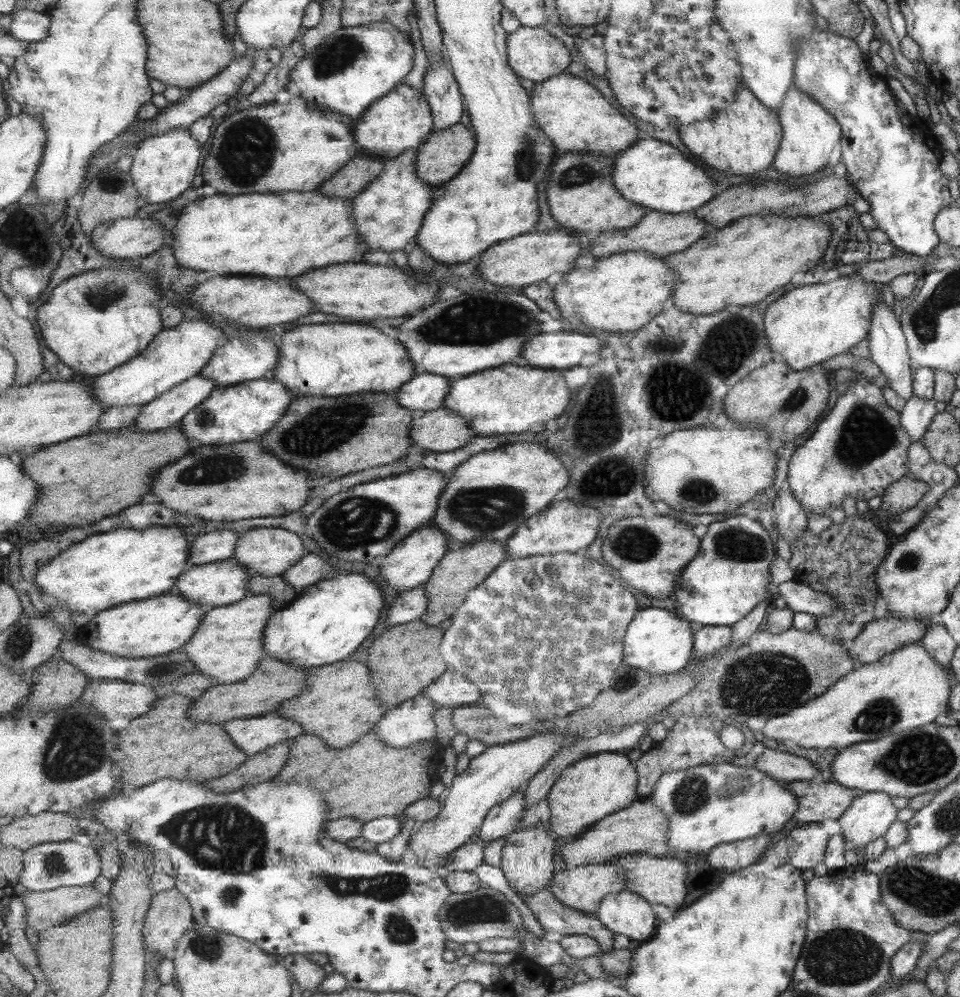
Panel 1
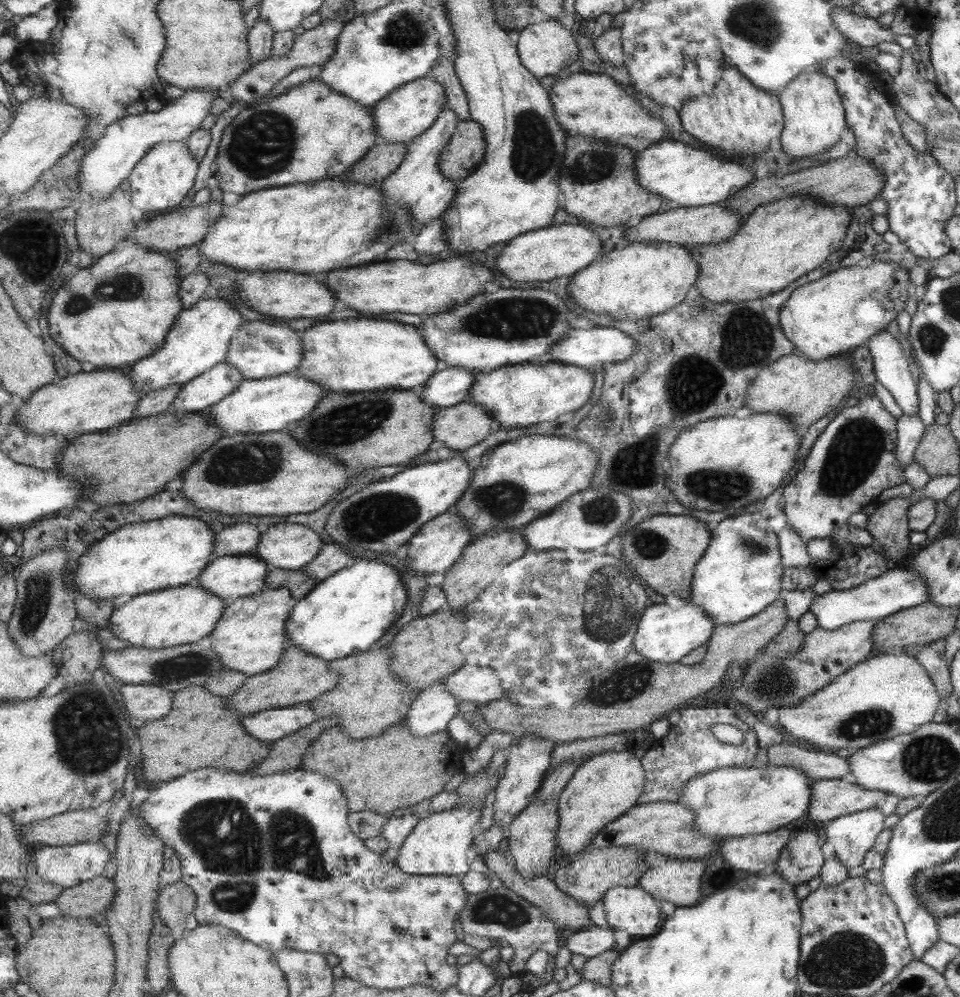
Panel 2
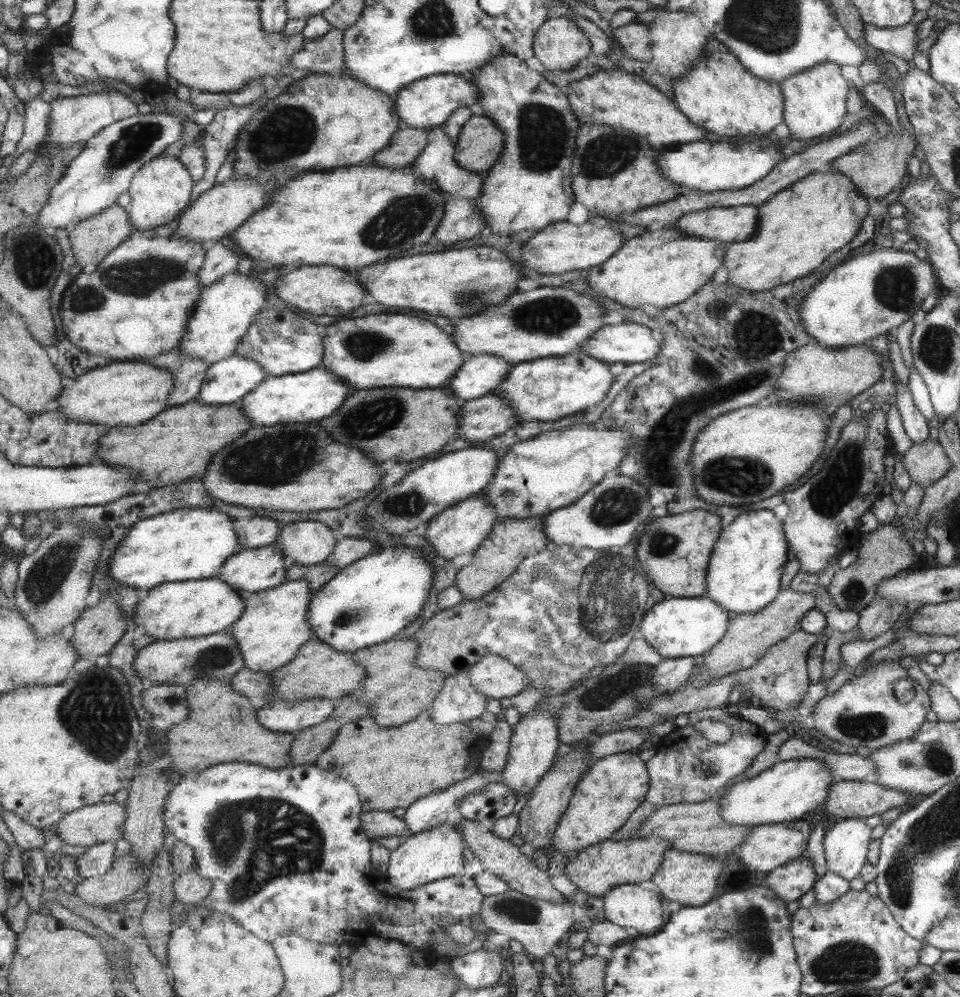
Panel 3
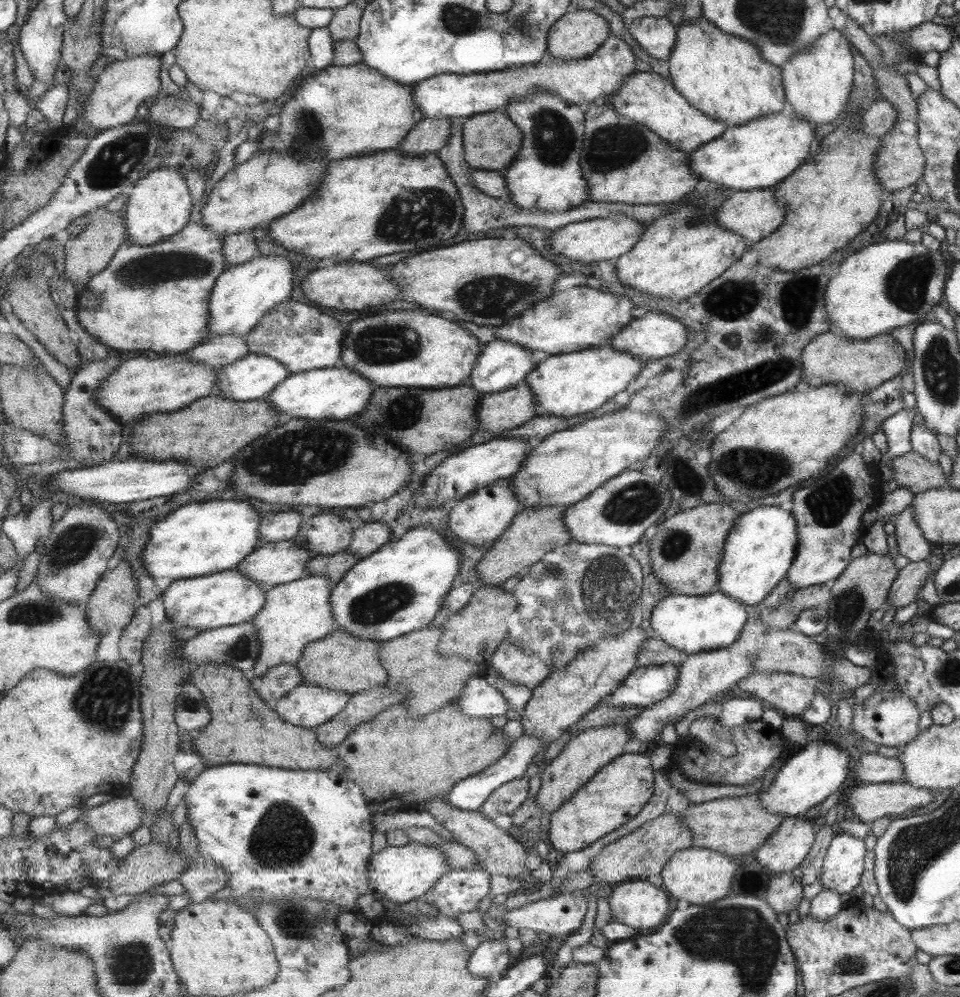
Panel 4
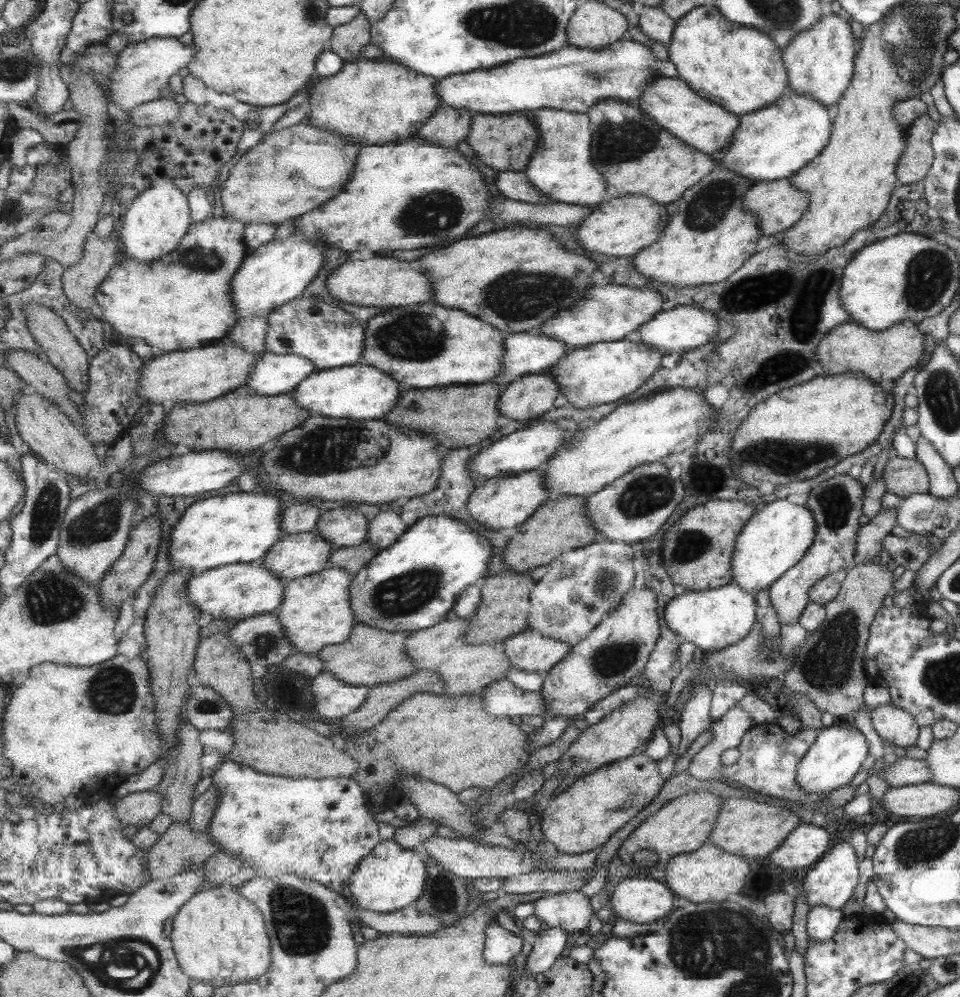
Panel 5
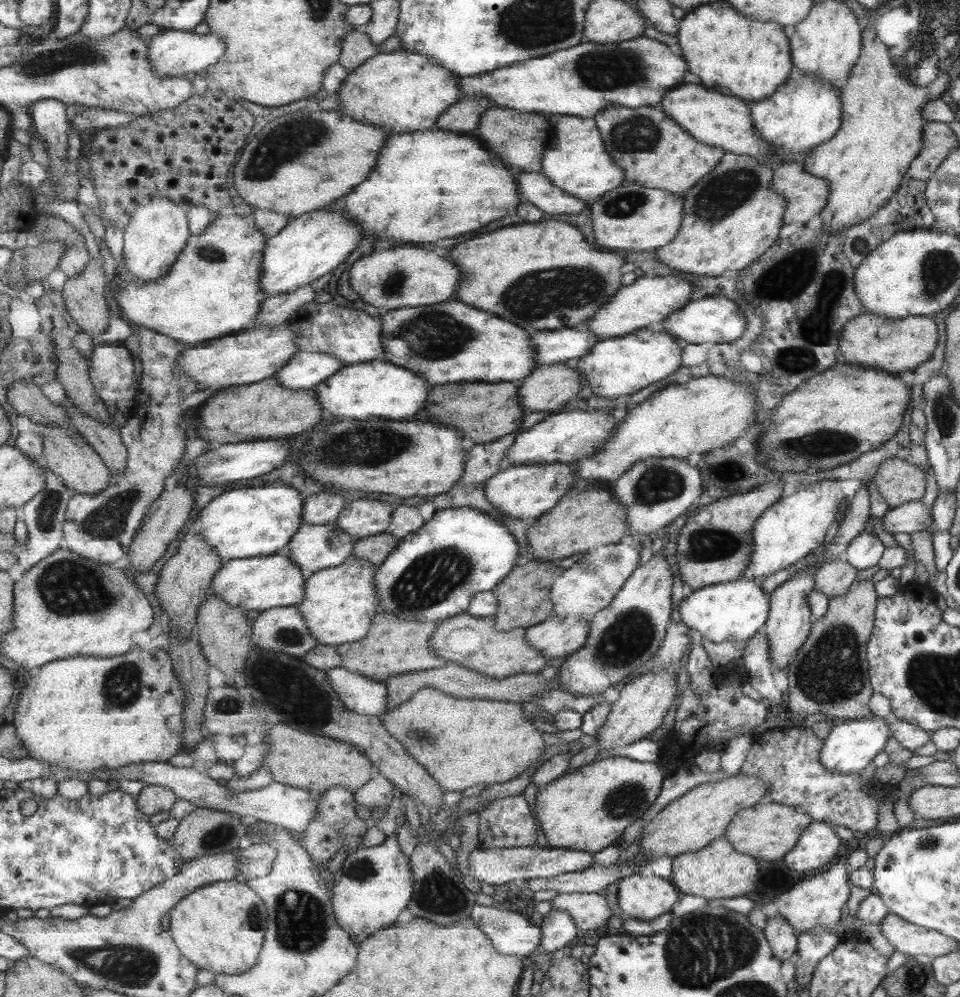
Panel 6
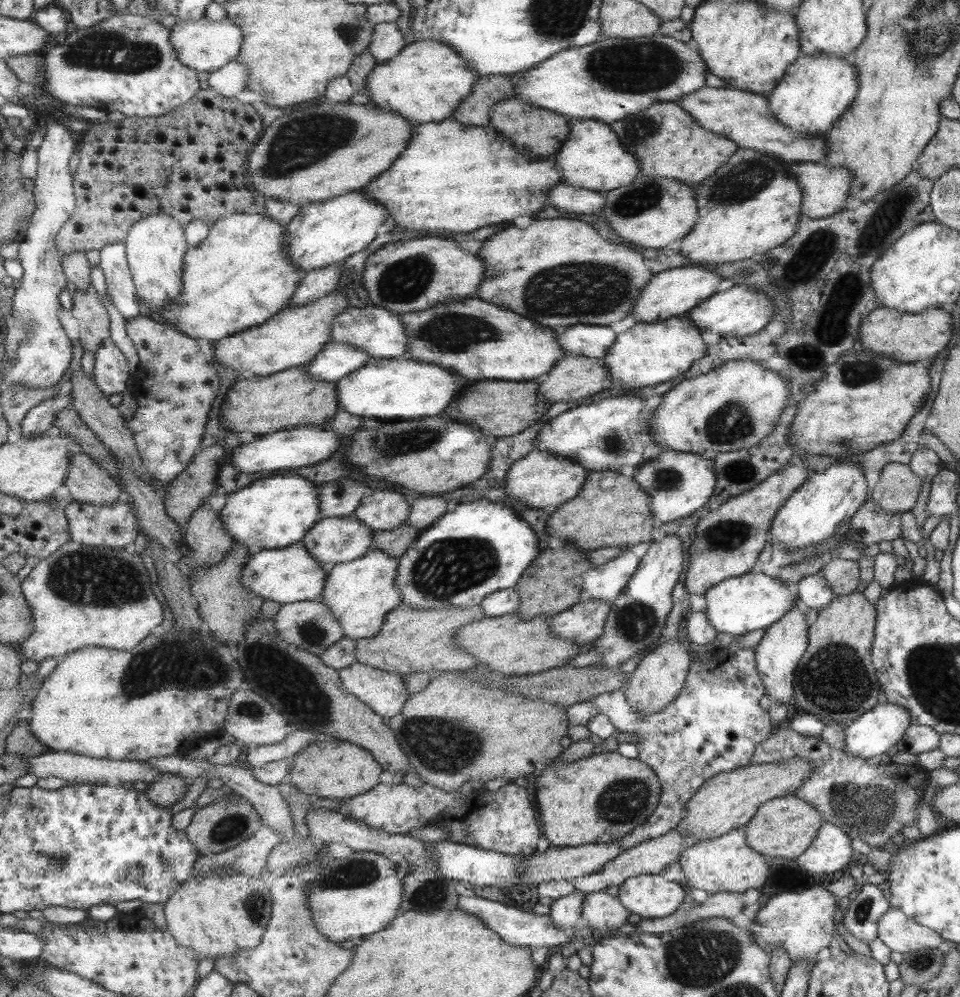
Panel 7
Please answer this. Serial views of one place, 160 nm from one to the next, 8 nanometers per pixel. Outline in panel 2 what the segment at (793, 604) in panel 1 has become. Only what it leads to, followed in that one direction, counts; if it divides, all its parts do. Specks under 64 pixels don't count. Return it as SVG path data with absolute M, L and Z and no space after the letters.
M889 567L888 571L877 578L867 580L849 590L833 590L812 598L808 612L811 612L817 620L817 625L822 630L833 631L836 628L849 625L858 621L878 622L895 612L907 608L918 607L919 604L927 603L926 583L918 572L910 572L900 567Z

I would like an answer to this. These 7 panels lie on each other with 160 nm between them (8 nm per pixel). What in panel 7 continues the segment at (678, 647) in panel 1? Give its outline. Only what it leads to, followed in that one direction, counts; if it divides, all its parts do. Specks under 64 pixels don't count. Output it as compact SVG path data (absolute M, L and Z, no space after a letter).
M746 573L722 580L703 593L705 615L723 640L739 638L754 630L767 629L783 618L797 603L794 589L764 573Z

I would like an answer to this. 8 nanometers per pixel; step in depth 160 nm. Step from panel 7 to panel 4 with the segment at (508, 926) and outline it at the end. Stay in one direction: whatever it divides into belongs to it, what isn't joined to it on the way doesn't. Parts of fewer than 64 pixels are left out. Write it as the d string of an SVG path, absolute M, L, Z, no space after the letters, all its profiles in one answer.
M498 935L494 940L483 941L471 952L469 969L475 976L498 981L506 976L510 969L512 955L504 936Z

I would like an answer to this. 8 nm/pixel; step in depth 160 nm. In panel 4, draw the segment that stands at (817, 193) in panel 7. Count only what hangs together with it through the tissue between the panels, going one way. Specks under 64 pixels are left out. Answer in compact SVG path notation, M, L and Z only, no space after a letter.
M773 188L756 189L753 191L729 191L728 197L719 207L714 220L717 220L723 228L738 233L745 240L747 246L754 242L761 241L777 230L785 219L785 209L776 202Z

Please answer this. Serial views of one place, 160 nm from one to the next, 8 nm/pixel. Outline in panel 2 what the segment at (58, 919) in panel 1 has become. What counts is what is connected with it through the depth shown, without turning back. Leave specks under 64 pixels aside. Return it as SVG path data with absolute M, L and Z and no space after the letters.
M95 876L73 888L67 888L55 900L55 905L62 908L64 916L91 917L106 912L118 895L113 879Z

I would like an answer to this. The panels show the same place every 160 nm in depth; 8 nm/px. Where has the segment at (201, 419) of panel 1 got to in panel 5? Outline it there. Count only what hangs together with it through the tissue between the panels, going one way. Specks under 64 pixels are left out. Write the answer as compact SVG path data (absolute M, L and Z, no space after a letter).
M365 362L346 367L313 371L291 392L299 405L315 414L331 418L357 418L357 420L382 420L393 404L397 404L404 387L395 382L382 369L369 366Z

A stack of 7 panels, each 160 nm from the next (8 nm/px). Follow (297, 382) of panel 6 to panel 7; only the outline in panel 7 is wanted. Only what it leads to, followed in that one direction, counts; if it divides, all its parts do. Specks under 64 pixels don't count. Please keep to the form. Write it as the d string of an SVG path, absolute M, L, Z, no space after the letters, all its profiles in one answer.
M327 342L325 348L309 363L306 371L315 380L339 382L370 362L372 356L345 342Z

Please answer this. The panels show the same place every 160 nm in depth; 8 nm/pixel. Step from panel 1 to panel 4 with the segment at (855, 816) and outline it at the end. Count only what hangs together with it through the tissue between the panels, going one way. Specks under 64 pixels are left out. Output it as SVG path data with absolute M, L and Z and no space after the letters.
M837 830L831 837L822 867L818 870L822 889L841 895L855 888L864 871L865 851L862 838Z

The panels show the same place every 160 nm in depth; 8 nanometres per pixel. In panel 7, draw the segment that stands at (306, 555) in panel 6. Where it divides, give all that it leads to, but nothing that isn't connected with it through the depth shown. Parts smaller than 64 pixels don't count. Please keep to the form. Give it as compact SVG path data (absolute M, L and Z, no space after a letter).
M354 515L324 518L311 528L303 543L307 550L323 563L324 568L330 571L338 564L357 560L367 554L374 544L374 532L373 528L363 524L363 521Z

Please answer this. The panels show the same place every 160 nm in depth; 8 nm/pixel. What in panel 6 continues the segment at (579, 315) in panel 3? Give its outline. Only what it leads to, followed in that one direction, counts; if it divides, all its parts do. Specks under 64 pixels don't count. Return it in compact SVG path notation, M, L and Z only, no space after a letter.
M656 273L651 278L638 276L633 283L619 287L606 303L599 306L595 314L581 322L580 327L592 332L599 341L630 335L641 328L657 327L667 315L673 314L691 301L691 286L693 284L674 277L671 273L667 273L667 276L664 273L660 277Z

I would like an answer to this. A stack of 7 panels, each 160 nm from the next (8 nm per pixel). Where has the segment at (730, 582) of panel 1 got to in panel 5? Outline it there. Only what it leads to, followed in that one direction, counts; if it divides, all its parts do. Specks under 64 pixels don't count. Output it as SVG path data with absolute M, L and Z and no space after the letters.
M785 498L777 499L775 502L771 500L771 502L762 503L759 506L759 512L755 512L750 517L751 524L747 524L747 528L743 528L743 536L739 536L739 544L734 544L735 580L732 582L738 584L738 587L745 589L746 592L754 594L762 589L768 589L802 559L816 534L817 525L814 523L813 512L810 512L805 504L793 505Z

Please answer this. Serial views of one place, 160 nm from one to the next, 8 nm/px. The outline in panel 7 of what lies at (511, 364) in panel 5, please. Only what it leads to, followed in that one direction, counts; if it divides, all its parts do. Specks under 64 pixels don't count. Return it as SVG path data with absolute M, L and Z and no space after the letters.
M573 325L557 331L558 344L565 355L601 359L615 340L615 333L607 326Z

